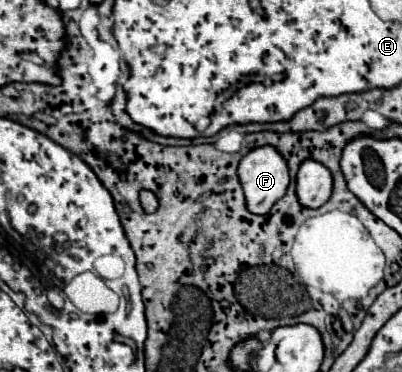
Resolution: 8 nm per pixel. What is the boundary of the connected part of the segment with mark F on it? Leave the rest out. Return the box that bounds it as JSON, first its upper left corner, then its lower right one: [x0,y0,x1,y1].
[238,147,290,215]

